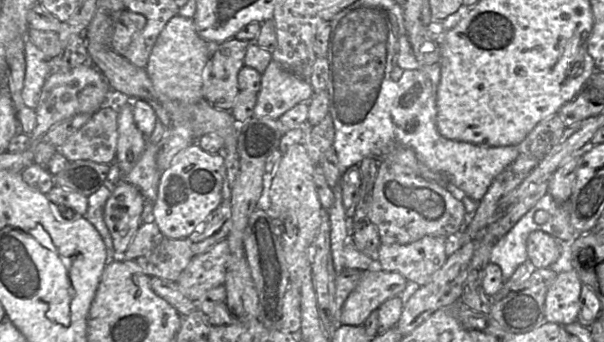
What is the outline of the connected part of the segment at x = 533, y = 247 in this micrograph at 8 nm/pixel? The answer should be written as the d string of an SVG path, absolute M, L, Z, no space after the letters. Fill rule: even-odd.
M540 230L533 231L527 238L529 261L535 268L555 265L561 255L560 243L553 236Z

